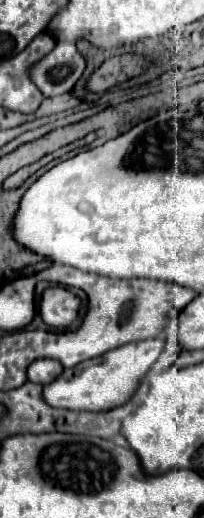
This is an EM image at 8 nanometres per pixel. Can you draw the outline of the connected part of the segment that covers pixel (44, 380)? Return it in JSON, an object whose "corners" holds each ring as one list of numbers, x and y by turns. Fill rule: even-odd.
{"corners":[[42,358,32,362,32,366,28,366,28,380,36,382,36,384,48,384,52,380,56,380,62,374,62,364,58,360,50,360,50,358]]}

